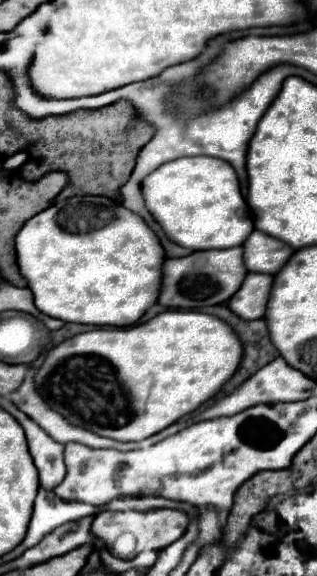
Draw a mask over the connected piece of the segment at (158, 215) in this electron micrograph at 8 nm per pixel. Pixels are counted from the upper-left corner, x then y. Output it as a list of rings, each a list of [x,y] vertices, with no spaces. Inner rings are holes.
[[[182,157],[160,165],[144,179],[144,199],[164,233],[192,251],[230,249],[242,245],[254,231],[236,171],[228,161],[216,157]]]

